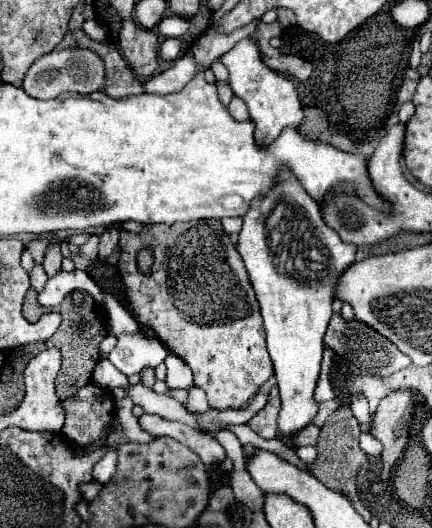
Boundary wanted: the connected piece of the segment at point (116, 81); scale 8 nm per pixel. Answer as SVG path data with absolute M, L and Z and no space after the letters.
M82 29L73 31L74 39L79 47L93 49L101 55L107 69L107 85L105 93L113 99L123 99L131 95L145 93L143 83L135 77L133 69L127 65L127 61L121 57L117 45L113 41L93 41Z

